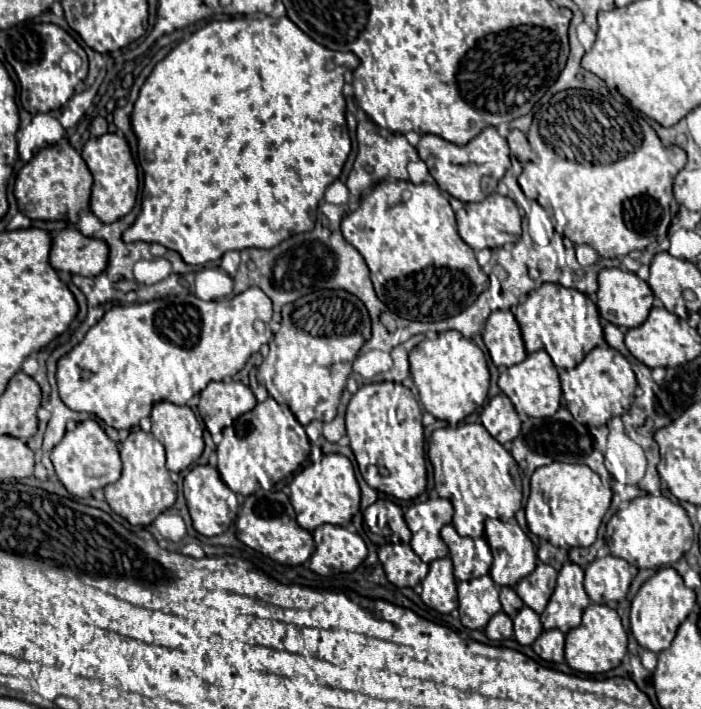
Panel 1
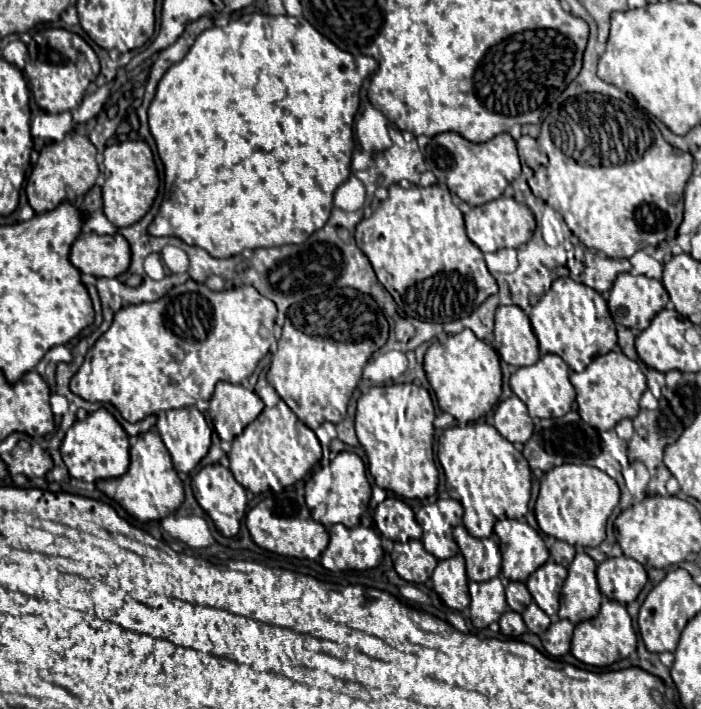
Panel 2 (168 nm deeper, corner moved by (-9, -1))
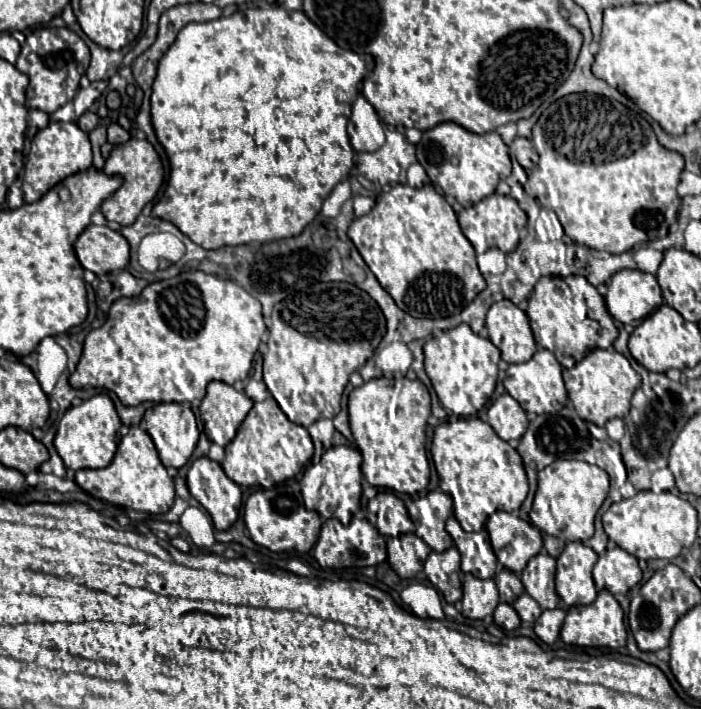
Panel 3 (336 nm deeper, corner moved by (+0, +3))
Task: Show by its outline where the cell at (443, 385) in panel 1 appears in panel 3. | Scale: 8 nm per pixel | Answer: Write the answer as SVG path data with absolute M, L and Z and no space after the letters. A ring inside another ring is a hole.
M459 324L457 328L431 338L423 350L425 372L431 378L431 384L445 410L451 410L459 416L471 416L491 400L497 386L501 352L489 338L481 338L471 328L467 328L467 324Z

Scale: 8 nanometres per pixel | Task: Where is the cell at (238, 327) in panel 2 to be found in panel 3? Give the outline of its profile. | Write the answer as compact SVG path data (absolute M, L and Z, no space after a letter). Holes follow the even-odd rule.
M201 270L181 272L169 280L145 286L135 298L115 300L105 324L87 334L81 360L71 374L69 384L73 388L93 386L113 390L125 406L137 406L141 402L201 400L211 380L233 384L247 378L253 354L258 351L266 330L261 304L243 286Z

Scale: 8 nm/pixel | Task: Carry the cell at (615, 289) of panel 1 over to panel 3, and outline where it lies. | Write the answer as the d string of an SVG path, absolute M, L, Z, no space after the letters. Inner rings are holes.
M625 268L609 280L605 304L615 320L633 324L663 304L661 286L653 274Z

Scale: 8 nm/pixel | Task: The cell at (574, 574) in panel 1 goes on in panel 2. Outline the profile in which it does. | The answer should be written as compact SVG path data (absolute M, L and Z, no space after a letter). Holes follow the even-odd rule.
M578 552L574 562L568 566L568 578L562 586L558 618L580 624L592 620L602 604L602 594L596 582L596 562Z

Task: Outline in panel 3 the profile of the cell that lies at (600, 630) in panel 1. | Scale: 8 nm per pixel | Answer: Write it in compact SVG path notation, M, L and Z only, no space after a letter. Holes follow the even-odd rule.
M601 590L597 594L597 600L589 606L571 606L567 610L563 628L561 628L561 640L571 646L583 646L583 648L623 648L627 642L627 630L623 624L623 610L615 596L607 590Z

